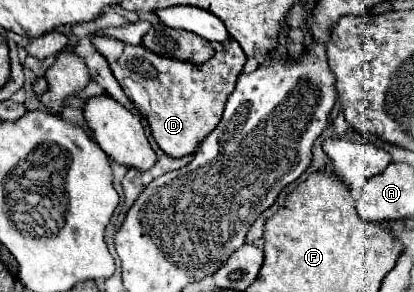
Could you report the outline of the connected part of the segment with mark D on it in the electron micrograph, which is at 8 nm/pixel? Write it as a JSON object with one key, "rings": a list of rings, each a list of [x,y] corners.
{"rings":[[[91,34],[89,38],[91,44],[107,58],[111,72],[127,98],[149,122],[151,134],[159,148],[173,158],[193,154],[203,138],[219,124],[225,102],[233,92],[237,76],[245,64],[245,54],[233,38],[221,42],[215,56],[201,66],[171,60],[147,50],[145,46],[125,44],[111,36]]]}

